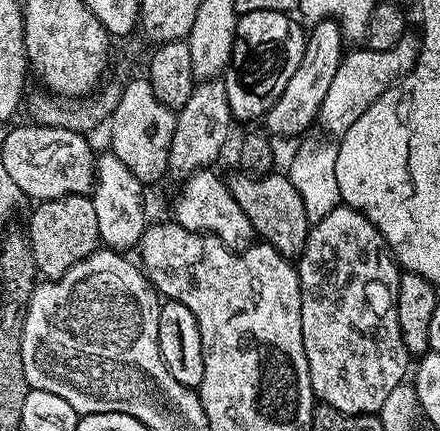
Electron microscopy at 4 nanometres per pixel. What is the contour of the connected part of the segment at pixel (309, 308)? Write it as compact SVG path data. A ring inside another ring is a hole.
M343 204L336 207L330 216L326 216L321 222L315 223L309 229L308 242L304 246L303 254L298 258L298 273L300 276L300 299L302 300L302 348L306 352L308 361L308 371L312 381L312 393L323 405L338 408L338 412L347 414L376 414L386 401L386 396L399 384L405 381L404 373L408 370L410 355L404 341L402 332L398 328L398 312L396 311L396 301L398 300L398 280L401 271L392 257L388 243L378 232L376 225L371 222L366 215L351 210L349 206Z

